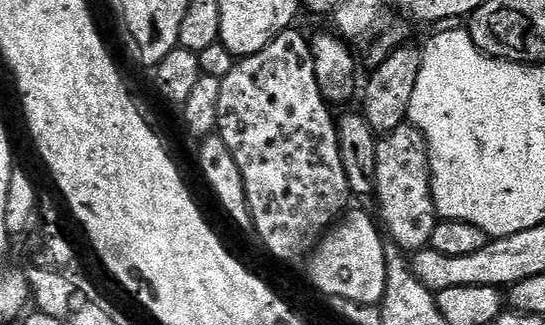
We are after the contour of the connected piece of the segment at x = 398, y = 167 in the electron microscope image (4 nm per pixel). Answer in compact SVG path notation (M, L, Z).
M410 121L401 124L389 134L382 136L376 142L377 149L377 177L375 178L374 198L379 199L379 215L382 226L387 231L392 242L408 253L422 251L430 244L433 229L437 222L435 202L431 192L431 166L429 165L429 149L421 129L417 129Z

